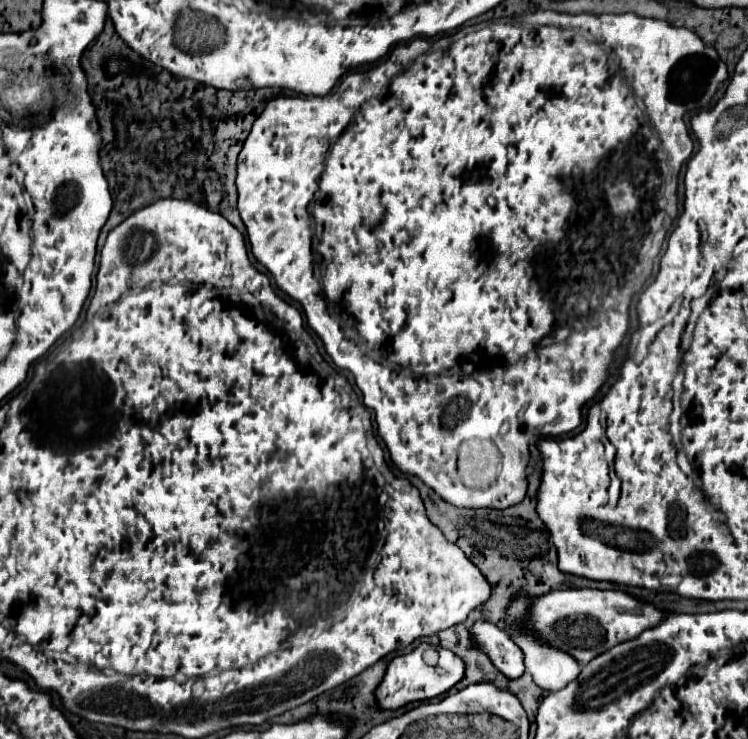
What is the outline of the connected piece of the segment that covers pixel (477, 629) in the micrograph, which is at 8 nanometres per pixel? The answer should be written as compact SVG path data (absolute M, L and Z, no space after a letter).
M477 620L471 628L471 644L489 656L489 660L499 668L507 678L519 678L525 672L523 652L511 640L511 636L487 620Z

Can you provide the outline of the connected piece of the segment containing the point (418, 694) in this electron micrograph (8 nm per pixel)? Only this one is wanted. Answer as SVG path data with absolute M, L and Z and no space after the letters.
M419 644L407 656L397 656L387 666L381 684L375 690L375 700L381 710L399 710L411 702L421 702L445 694L463 678L463 662L449 650L441 650L433 644Z

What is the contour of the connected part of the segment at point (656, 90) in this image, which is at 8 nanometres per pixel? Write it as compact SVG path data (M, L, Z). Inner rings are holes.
M539 9L534 12L527 11L523 13L518 21L523 24L521 26L519 24L485 24L483 28L477 28L477 30L461 36L459 40L449 40L449 42L445 40L445 44L437 44L437 42L429 44L429 40L413 40L407 46L399 46L391 54L391 58L387 62L379 64L379 66L373 66L373 68L363 70L363 72L347 72L341 78L341 84L335 88L335 92L331 92L323 98L297 98L297 96L295 98L287 98L287 96L273 98L273 100L269 100L269 104L265 106L261 116L255 120L253 130L249 134L249 138L245 140L243 150L239 154L239 160L237 160L239 212L241 212L241 218L247 226L253 256L273 274L277 286L285 294L289 294L293 300L303 304L303 310L305 310L305 316L307 316L307 322L309 322L311 330L315 330L315 334L323 340L325 350L331 356L331 360L335 362L335 366L339 366L343 370L349 370L355 376L357 388L363 392L363 404L367 408L375 410L375 422L377 422L377 428L379 428L379 436L383 438L383 442L385 442L385 446L391 454L391 460L403 472L413 474L419 480L423 480L429 488L435 490L435 494L439 498L443 498L445 502L449 502L453 506L459 506L459 508L509 508L513 504L519 504L527 494L527 472L525 470L527 470L527 464L529 464L529 440L531 438L533 440L543 438L543 436L561 436L565 432L575 430L581 424L583 404L587 400L591 400L597 394L597 390L601 388L601 384L607 380L607 368L613 360L613 352L627 334L627 328L629 328L629 314L627 312L629 312L631 296L637 290L641 290L641 286L649 278L651 268L653 268L653 258L657 258L657 254L661 252L663 236L667 234L667 228L671 228L671 222L674 222L678 216L678 184L676 183L678 183L679 176L677 175L680 173L683 162L686 162L687 158L691 156L691 152L693 152L693 140L689 138L687 124L685 124L683 118L691 110L709 106L717 86L727 78L727 66L719 60L715 48L707 48L695 32L691 32L687 28L675 28L675 26L663 22L663 20L641 18L641 16L635 16L635 14L603 14L603 16L577 14L577 16L571 16L571 14L559 14L559 12ZM609 186L615 186L615 192L639 192L641 204L623 204L623 206L609 204L609 200L605 200L605 192L609 192ZM469 438L487 438L501 452L501 458L503 458L501 476L497 476L497 484L493 484L493 488L489 488L489 490L471 490L471 488L463 486L459 476L457 476L457 466L455 466L457 464L457 450L459 450L459 444L463 440L469 440Z

